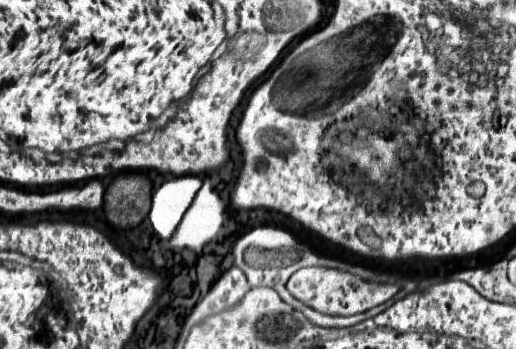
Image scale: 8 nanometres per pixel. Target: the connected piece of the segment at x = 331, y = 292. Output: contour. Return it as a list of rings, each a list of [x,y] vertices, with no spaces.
[[[324,266],[300,268],[298,272],[290,276],[286,288],[294,298],[302,300],[306,306],[322,314],[330,314],[330,316],[350,316],[350,314],[366,312],[378,304],[388,302],[400,290],[398,284],[374,284],[374,282],[362,280],[356,274],[334,270],[334,268],[324,268]]]

